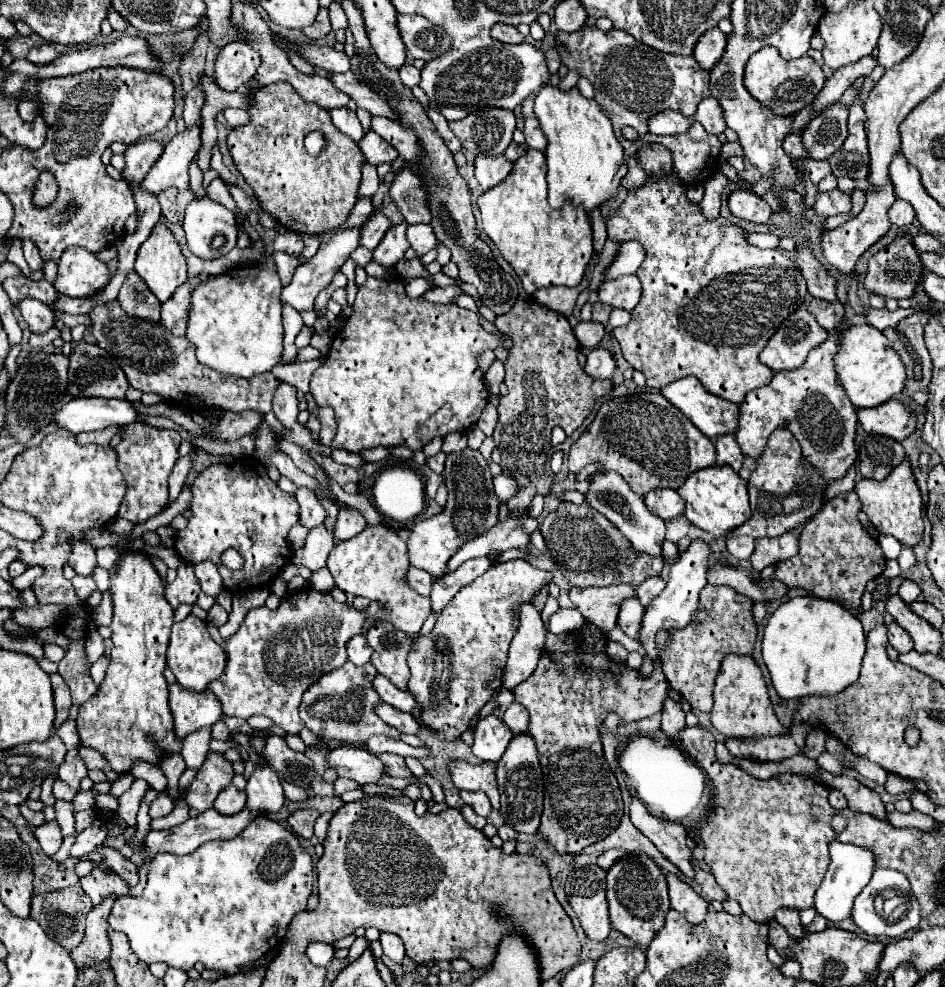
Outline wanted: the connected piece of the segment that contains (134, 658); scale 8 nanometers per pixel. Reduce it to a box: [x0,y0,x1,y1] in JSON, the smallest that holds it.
[77,550,183,774]

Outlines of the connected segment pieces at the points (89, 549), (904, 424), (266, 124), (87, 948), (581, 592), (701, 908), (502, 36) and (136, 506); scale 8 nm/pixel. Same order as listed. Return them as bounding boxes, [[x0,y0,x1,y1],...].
[[69,542,97,576],[857,400,917,442],[227,82,365,236],[71,896,117,968],[569,584,635,630],[667,874,709,924],[491,24,523,44],[115,422,181,524]]

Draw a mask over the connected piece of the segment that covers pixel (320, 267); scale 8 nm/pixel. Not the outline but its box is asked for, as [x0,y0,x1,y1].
[281,226,361,310]

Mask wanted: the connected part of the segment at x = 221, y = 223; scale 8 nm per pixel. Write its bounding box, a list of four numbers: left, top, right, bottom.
[183,198,237,260]

